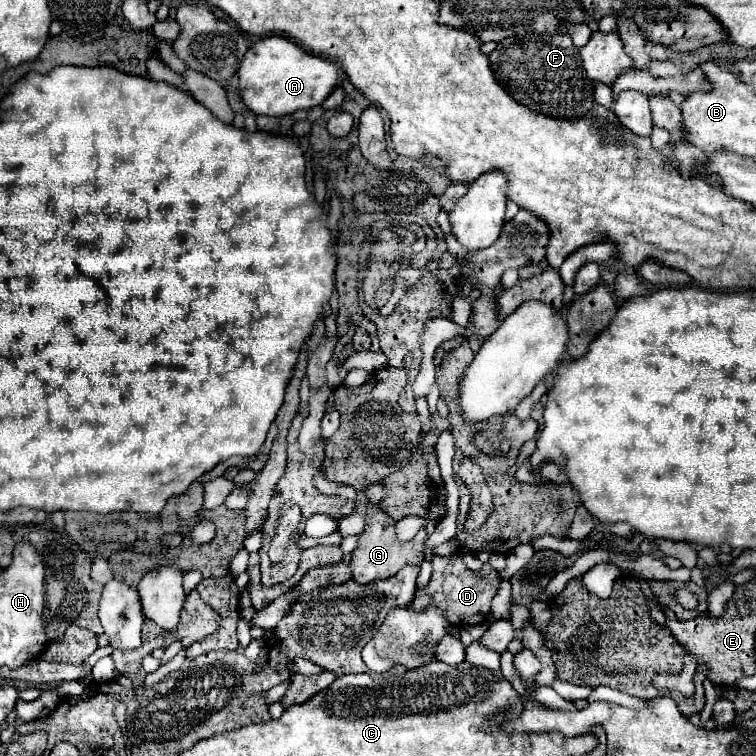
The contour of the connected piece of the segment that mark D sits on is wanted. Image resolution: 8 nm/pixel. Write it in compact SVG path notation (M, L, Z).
M459 555L433 557L431 565L431 581L423 589L417 589L411 609L421 611L429 605L437 605L445 613L447 621L457 627L477 625L477 623L485 621L489 615L489 609L491 609L491 601L499 589L499 579L497 579L495 571L491 567L485 567L481 573L469 571Z

